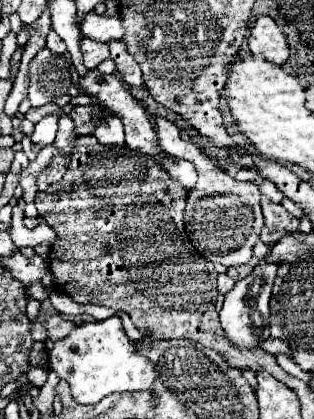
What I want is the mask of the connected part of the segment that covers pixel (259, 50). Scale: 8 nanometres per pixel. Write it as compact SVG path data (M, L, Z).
M259 16L249 36L249 50L253 56L263 56L267 62L285 64L289 60L287 36L279 30L271 16Z

